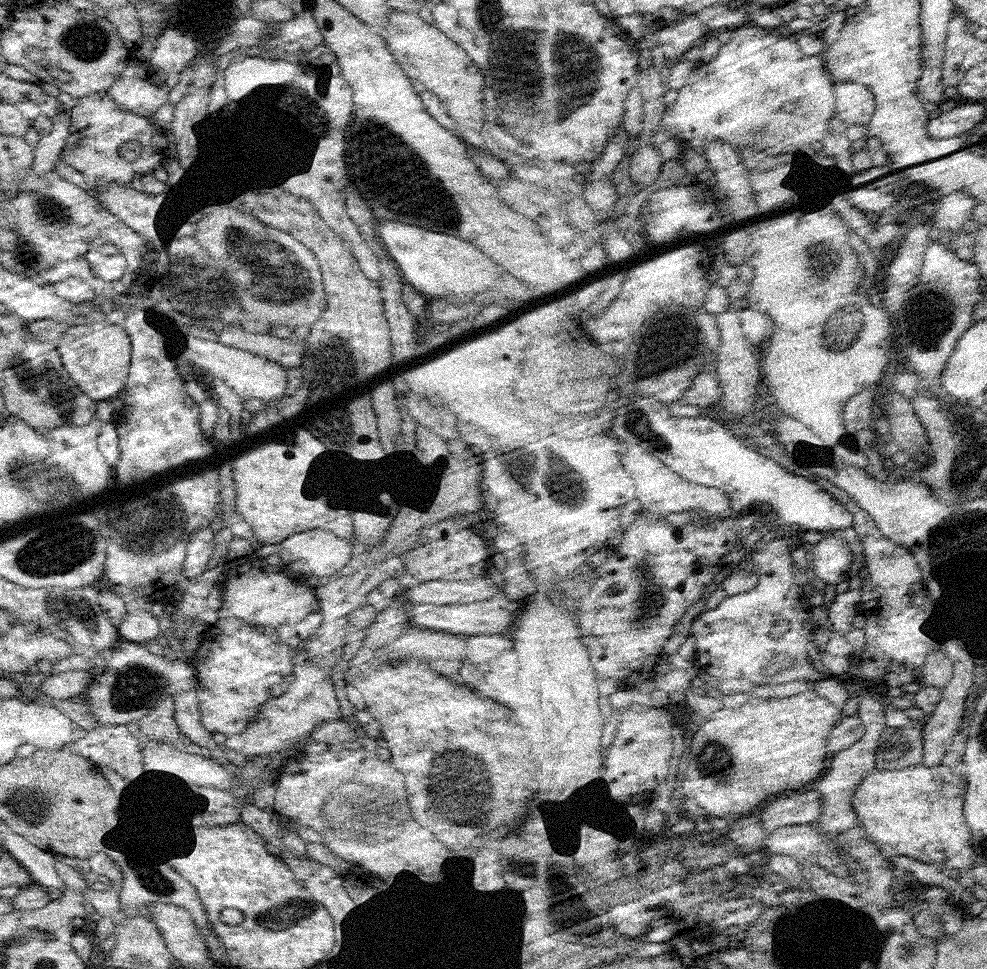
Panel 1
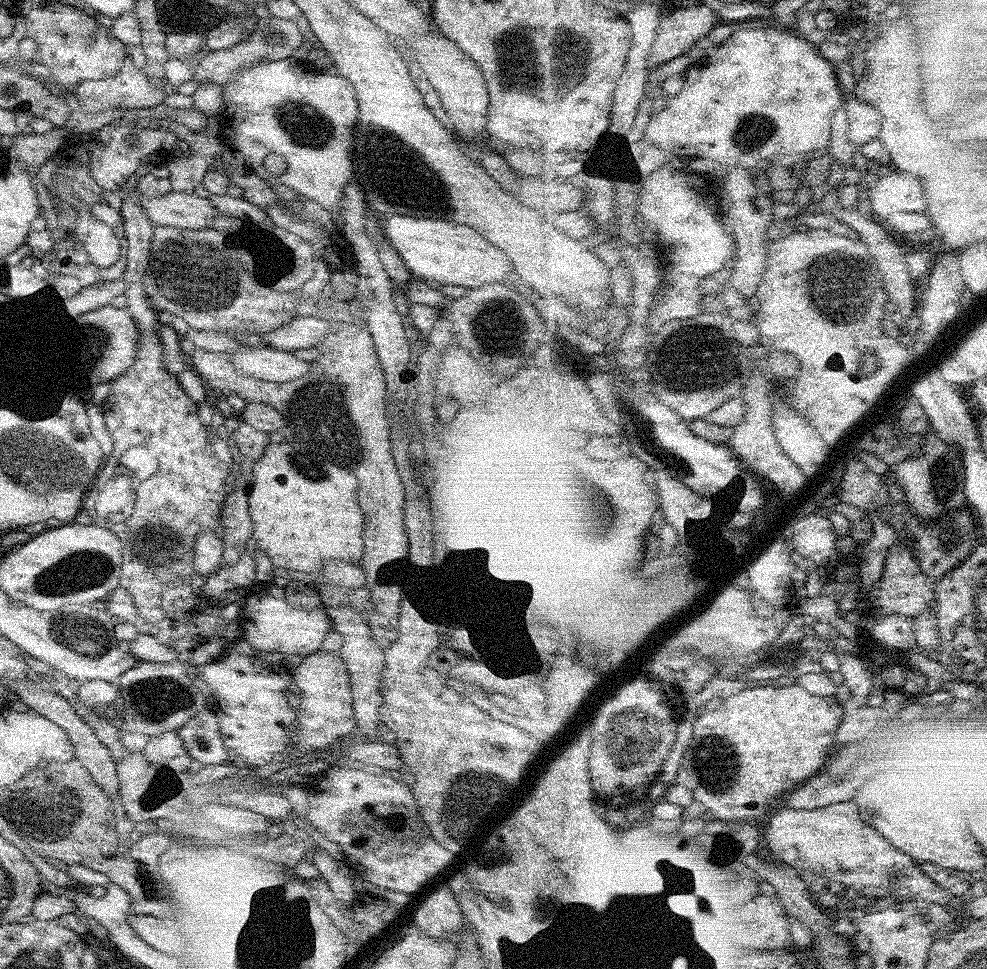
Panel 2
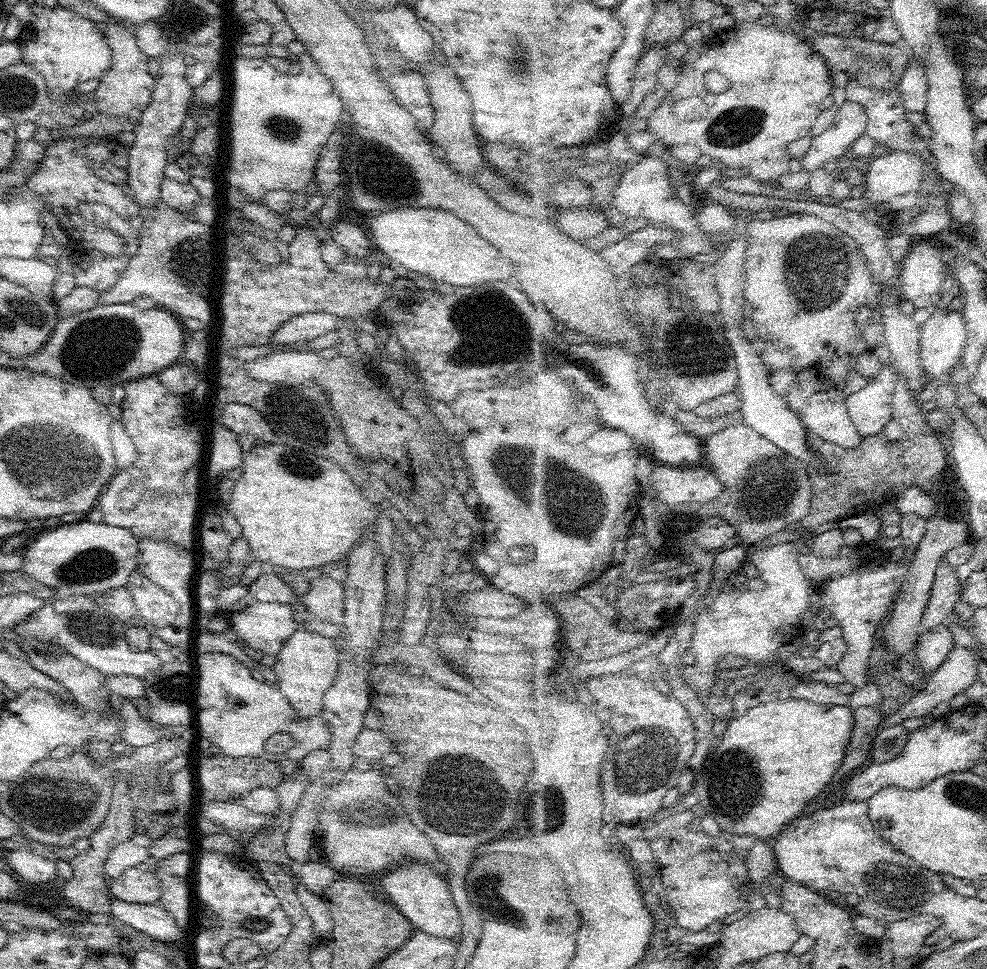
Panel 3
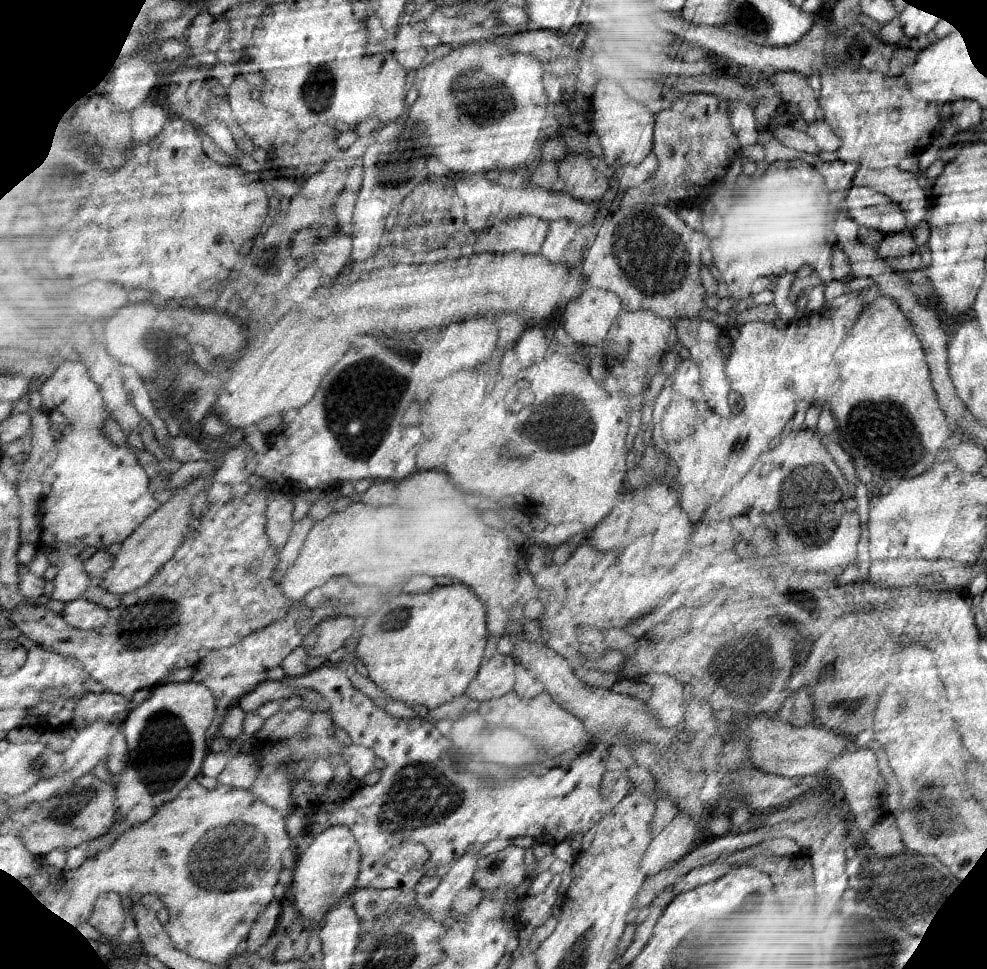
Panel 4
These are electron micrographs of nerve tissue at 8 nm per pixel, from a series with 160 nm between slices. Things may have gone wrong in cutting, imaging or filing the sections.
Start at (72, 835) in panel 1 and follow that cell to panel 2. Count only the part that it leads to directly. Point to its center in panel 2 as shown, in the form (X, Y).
(58, 811)

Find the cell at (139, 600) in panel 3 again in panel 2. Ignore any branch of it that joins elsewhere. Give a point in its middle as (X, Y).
(146, 408)

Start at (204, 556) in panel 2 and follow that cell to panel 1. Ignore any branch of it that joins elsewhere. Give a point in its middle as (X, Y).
(200, 546)

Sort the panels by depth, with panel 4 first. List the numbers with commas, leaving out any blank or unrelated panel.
4, 3, 2, 1

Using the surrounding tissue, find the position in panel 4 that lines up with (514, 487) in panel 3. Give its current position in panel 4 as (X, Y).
(510, 463)

